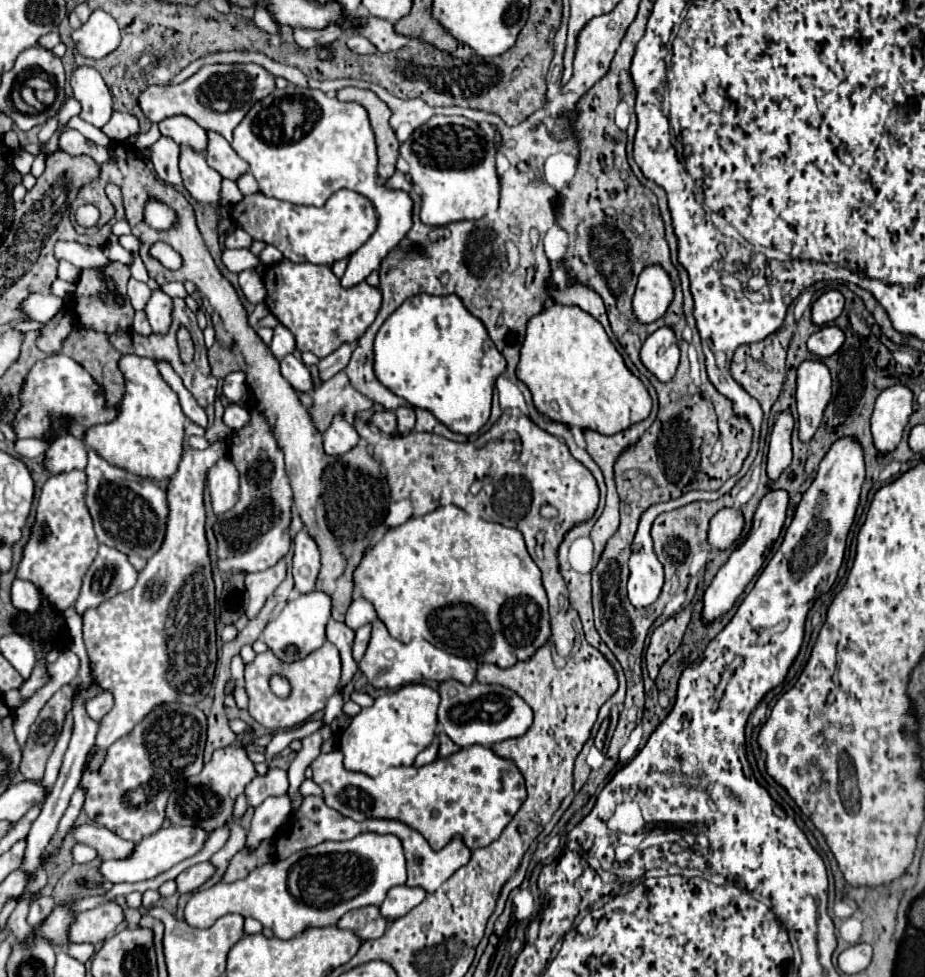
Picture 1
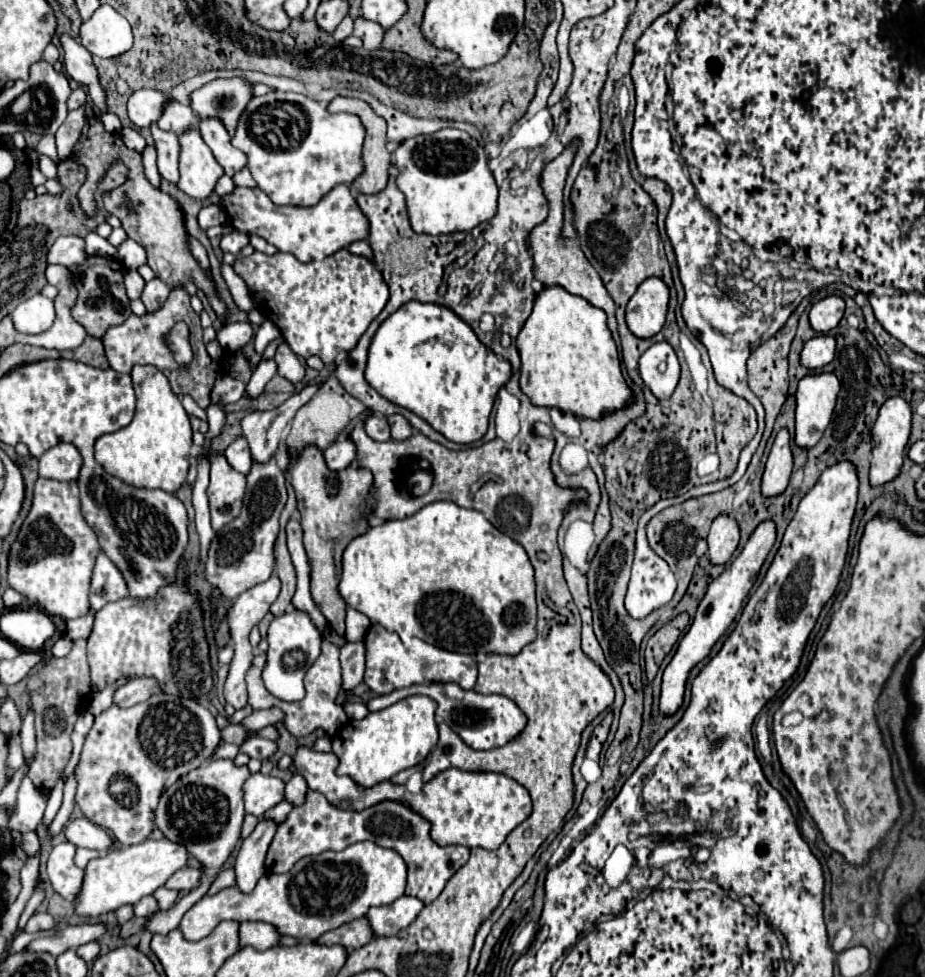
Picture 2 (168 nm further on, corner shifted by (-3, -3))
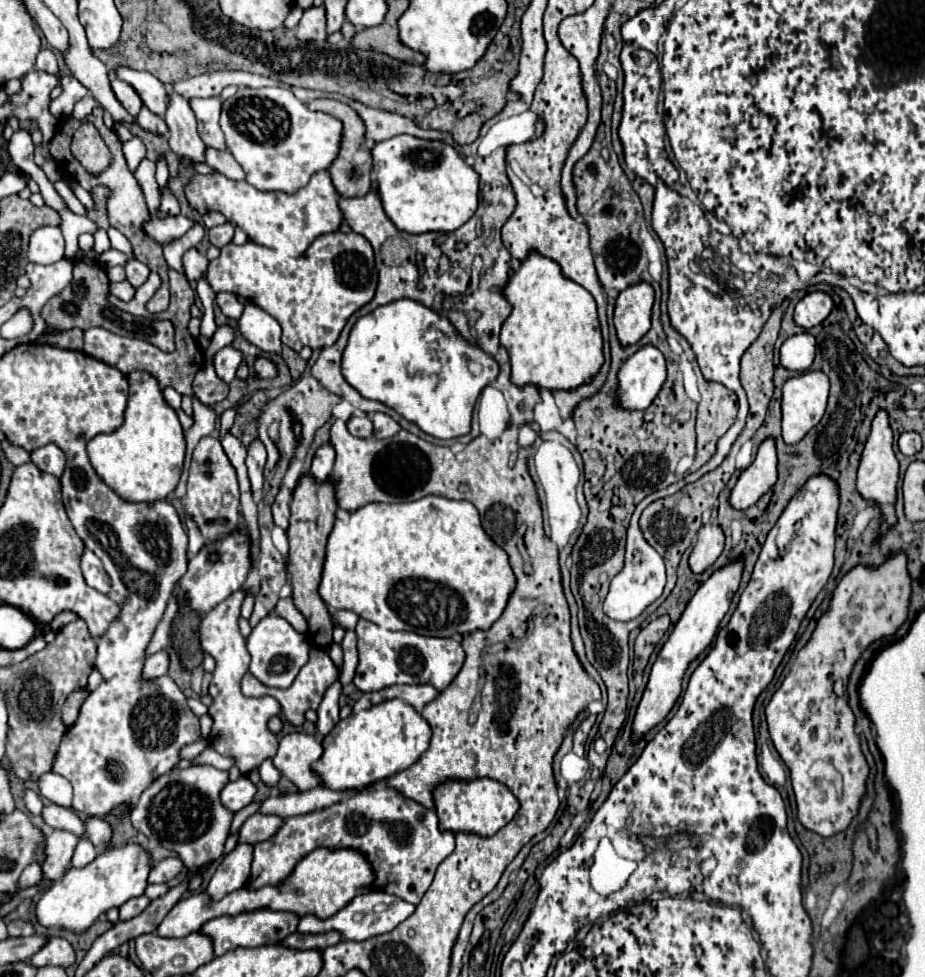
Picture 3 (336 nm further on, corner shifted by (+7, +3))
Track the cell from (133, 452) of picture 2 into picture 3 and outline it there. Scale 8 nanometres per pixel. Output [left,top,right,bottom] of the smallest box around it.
[88,371,184,501]

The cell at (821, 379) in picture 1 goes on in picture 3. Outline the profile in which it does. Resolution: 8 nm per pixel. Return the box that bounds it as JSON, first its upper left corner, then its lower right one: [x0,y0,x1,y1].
[782,371,830,443]

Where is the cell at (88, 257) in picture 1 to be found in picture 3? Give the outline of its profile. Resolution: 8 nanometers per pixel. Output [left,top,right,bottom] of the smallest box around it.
[28,227,64,265]

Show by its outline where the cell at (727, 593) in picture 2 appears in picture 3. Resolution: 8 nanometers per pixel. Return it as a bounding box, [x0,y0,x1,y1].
[632,557,744,741]

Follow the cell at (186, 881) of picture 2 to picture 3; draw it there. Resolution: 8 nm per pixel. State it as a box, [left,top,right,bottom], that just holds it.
[148,859,184,883]

